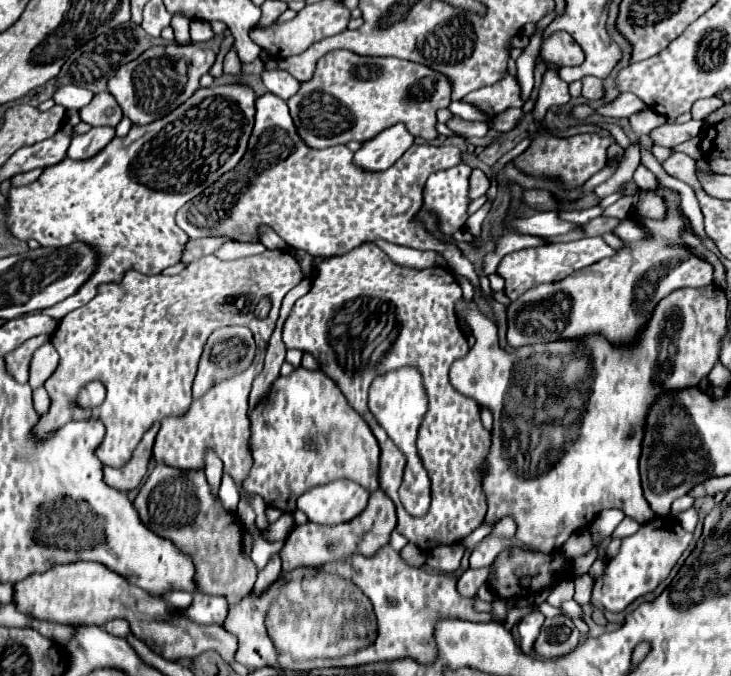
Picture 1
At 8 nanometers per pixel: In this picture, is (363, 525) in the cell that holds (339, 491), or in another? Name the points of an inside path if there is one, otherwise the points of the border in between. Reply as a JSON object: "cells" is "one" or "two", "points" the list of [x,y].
{"cells":"two","points":[[309,522],[330,526],[349,522],[365,510],[365,507],[368,505],[370,492]]}

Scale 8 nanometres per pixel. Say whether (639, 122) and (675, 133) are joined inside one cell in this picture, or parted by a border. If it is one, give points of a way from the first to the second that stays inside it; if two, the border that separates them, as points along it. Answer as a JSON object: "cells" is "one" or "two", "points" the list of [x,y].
{"cells":"two","points":[[648,138],[653,130],[657,129],[657,127],[661,127],[661,125],[664,125],[667,122]]}

